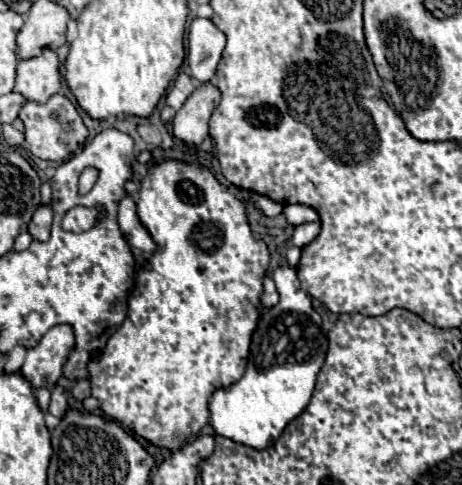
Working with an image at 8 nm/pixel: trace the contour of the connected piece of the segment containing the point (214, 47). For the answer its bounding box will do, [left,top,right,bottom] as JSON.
[188,18,226,82]

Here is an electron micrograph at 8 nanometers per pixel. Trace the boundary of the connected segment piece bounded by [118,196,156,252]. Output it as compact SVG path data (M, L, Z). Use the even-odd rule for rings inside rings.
M126 196L118 206L118 226L120 226L120 232L124 234L124 240L132 248L138 248L142 252L156 250L156 242L152 242L152 236L140 222L140 218L136 214L136 204L130 196Z

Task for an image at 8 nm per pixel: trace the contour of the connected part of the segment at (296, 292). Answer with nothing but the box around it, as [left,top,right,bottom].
[210,266,328,450]

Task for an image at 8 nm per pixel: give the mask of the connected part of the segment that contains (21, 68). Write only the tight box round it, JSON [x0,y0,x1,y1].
[14,48,60,104]

